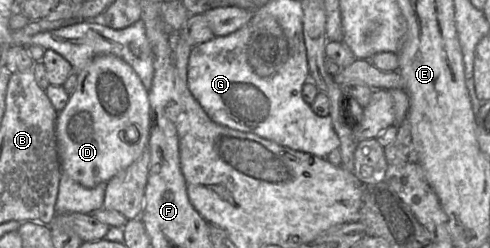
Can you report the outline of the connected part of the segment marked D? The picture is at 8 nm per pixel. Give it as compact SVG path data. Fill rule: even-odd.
M111 54L100 55L78 72L77 87L56 120L62 172L86 188L108 182L141 156L149 136L148 90L128 63Z

